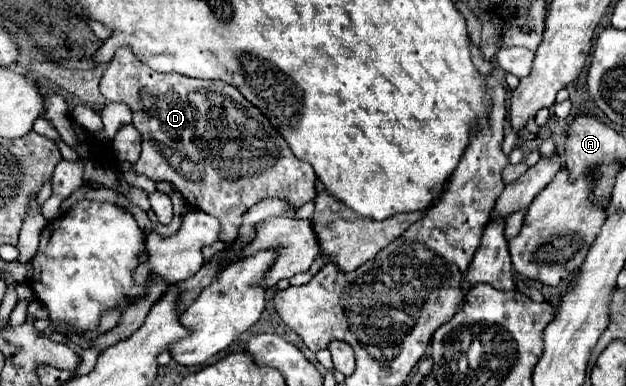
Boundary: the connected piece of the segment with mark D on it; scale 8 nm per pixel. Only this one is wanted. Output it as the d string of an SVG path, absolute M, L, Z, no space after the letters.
M119 48L101 76L101 94L107 98L107 102L127 104L133 110L133 126L143 136L141 158L135 164L119 162L119 170L135 170L153 182L171 182L191 208L203 210L221 222L219 240L225 244L235 240L239 220L243 220L243 212L247 212L247 208L253 204L265 198L279 198L287 200L287 204L293 208L301 208L317 194L317 178L313 168L293 156L279 132L249 100L245 100L235 86L217 80L189 78L183 74L159 74L139 62L131 48Z

